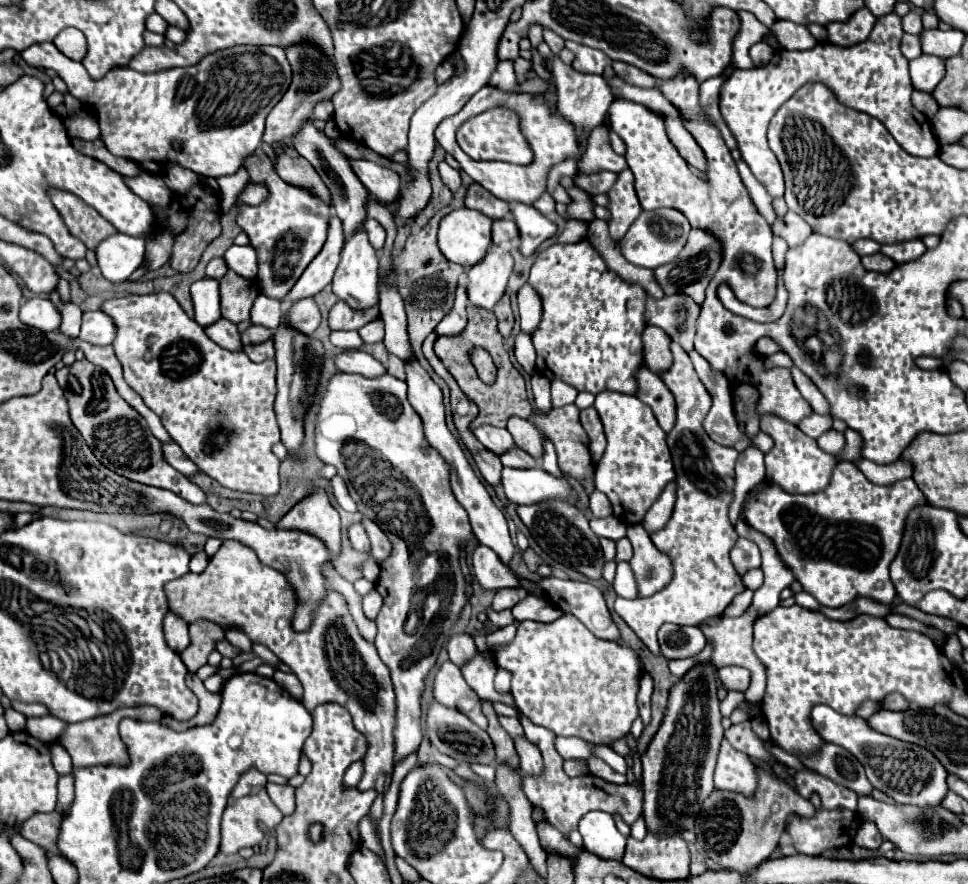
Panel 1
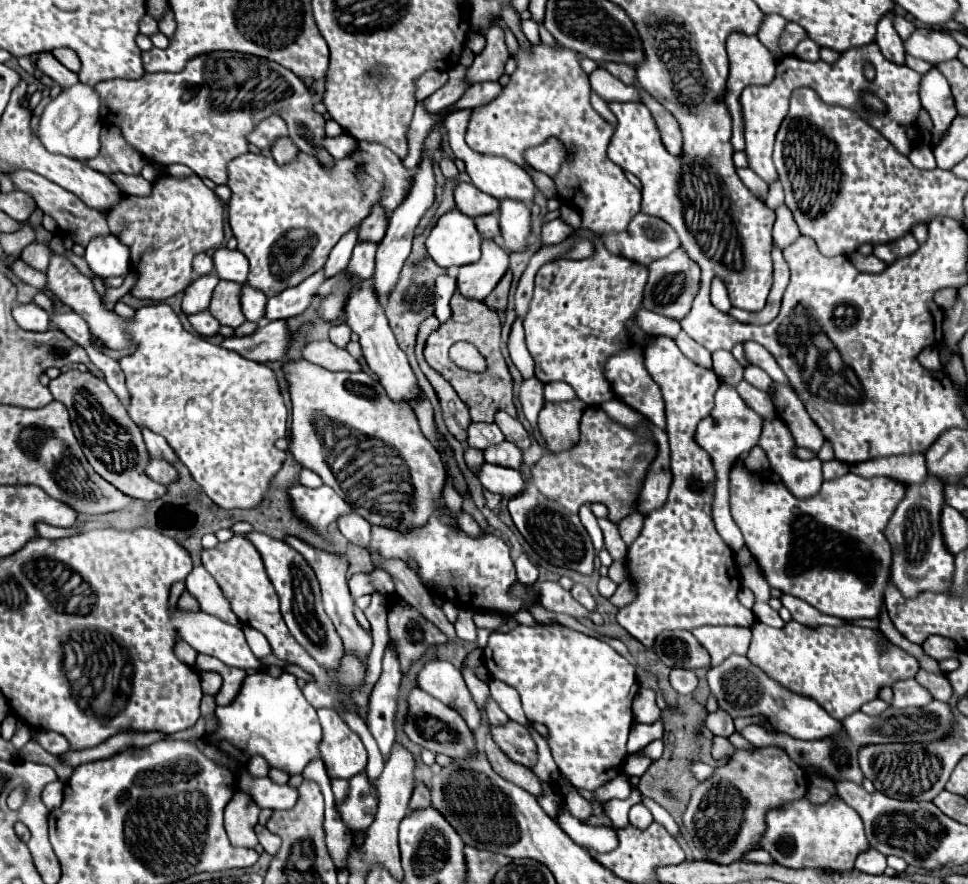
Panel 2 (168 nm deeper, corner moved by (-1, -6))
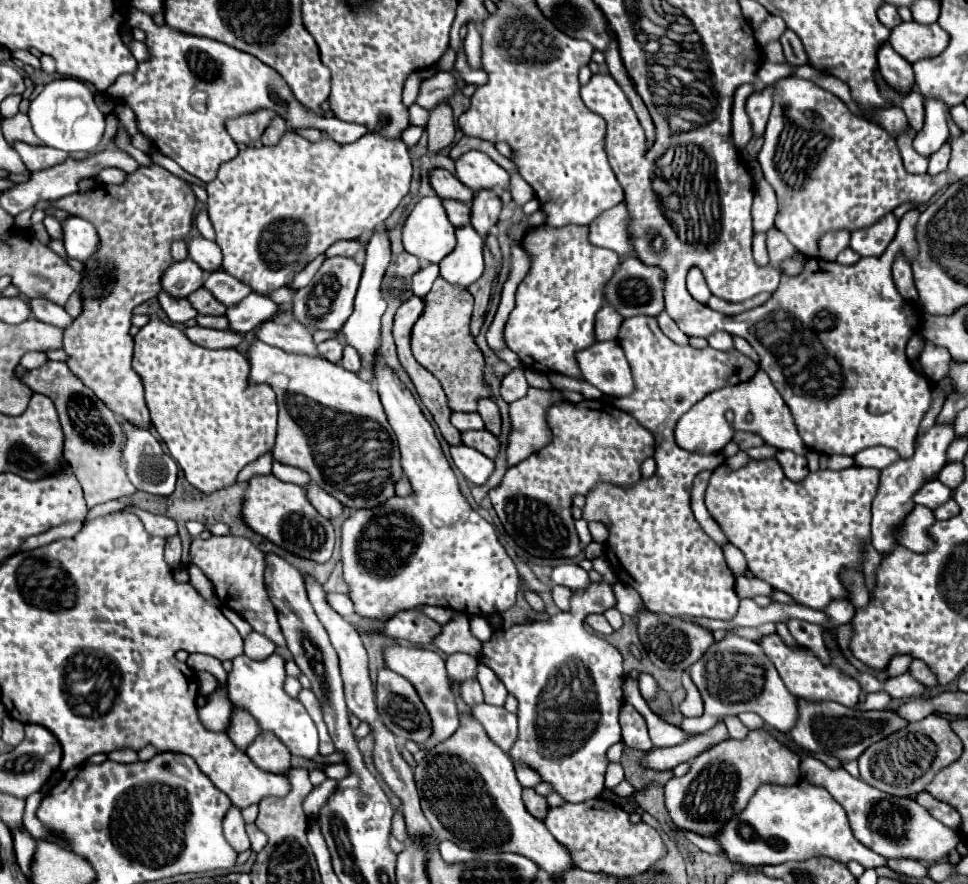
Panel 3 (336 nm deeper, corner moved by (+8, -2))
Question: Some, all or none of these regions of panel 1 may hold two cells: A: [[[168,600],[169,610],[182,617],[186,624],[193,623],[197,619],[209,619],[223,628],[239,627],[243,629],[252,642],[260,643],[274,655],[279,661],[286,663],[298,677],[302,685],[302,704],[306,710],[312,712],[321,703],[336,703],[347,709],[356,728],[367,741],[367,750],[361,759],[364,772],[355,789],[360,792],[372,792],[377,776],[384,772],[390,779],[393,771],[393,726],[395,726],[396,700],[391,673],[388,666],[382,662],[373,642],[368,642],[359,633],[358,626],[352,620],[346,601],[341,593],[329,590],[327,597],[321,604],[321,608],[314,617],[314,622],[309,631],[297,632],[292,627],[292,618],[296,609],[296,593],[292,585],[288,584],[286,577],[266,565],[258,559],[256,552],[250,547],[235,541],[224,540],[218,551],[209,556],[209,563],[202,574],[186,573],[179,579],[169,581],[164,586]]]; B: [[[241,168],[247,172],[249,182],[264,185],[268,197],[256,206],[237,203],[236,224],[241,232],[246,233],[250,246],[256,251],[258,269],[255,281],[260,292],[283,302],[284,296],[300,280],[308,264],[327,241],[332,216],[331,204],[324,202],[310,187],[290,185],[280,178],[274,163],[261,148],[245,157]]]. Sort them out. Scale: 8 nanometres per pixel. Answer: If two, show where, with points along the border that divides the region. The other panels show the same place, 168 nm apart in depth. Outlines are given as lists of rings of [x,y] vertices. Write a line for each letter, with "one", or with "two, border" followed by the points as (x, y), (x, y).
A: one
B: one

